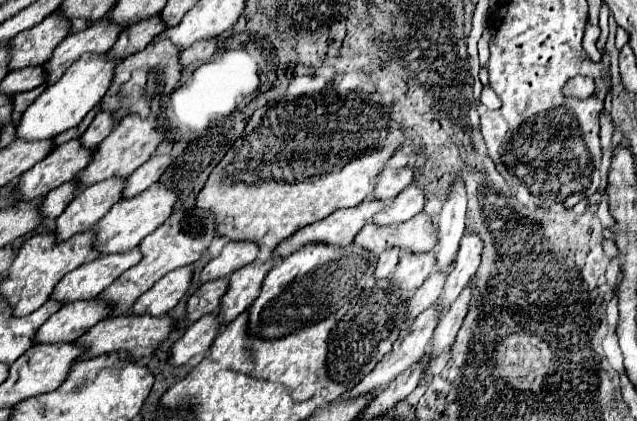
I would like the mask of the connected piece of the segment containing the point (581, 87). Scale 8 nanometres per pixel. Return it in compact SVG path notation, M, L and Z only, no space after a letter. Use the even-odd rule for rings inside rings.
M577 75L575 79L571 79L567 83L565 95L573 95L573 97L579 97L579 99L595 95L595 79L593 77L585 77L585 75ZM569 87L571 87L571 93L569 93Z

